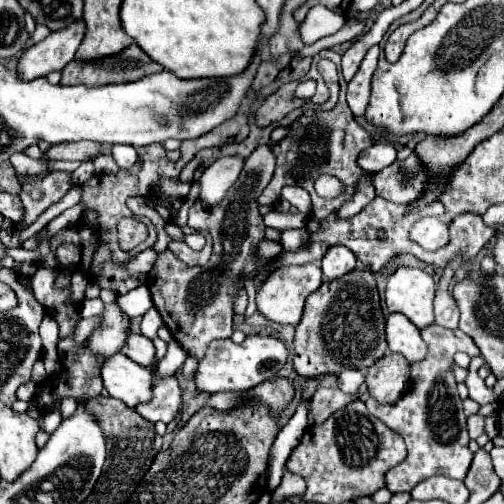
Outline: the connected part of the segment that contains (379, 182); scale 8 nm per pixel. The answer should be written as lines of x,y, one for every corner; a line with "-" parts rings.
415,152
405,160
395,160
373,176
377,196
395,204
411,204
419,200
431,182
433,174
423,166

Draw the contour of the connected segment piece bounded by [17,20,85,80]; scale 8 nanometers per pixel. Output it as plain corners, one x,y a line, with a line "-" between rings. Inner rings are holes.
75,22
63,30
51,32
43,42
33,44
21,54
19,74
21,78
41,78
53,70
63,70
73,60
81,40
85,38
85,22

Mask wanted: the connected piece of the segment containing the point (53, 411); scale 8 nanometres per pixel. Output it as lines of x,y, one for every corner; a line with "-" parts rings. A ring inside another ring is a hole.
57,404
55,408
49,408
47,414
41,418
41,428
45,428
47,432
53,432
59,424
61,424
61,410

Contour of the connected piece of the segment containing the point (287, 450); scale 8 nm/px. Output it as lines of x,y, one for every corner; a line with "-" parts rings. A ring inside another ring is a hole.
319,378
315,380
307,380
307,388
301,394
301,402
295,410
295,414
289,418
289,422
285,426
281,426
275,444
269,452
269,468
267,468
267,492
273,492
283,478
285,472
285,464
289,460
289,454
293,452
293,448
299,444
305,428
307,428
307,410
305,410
305,400
309,400
317,388

